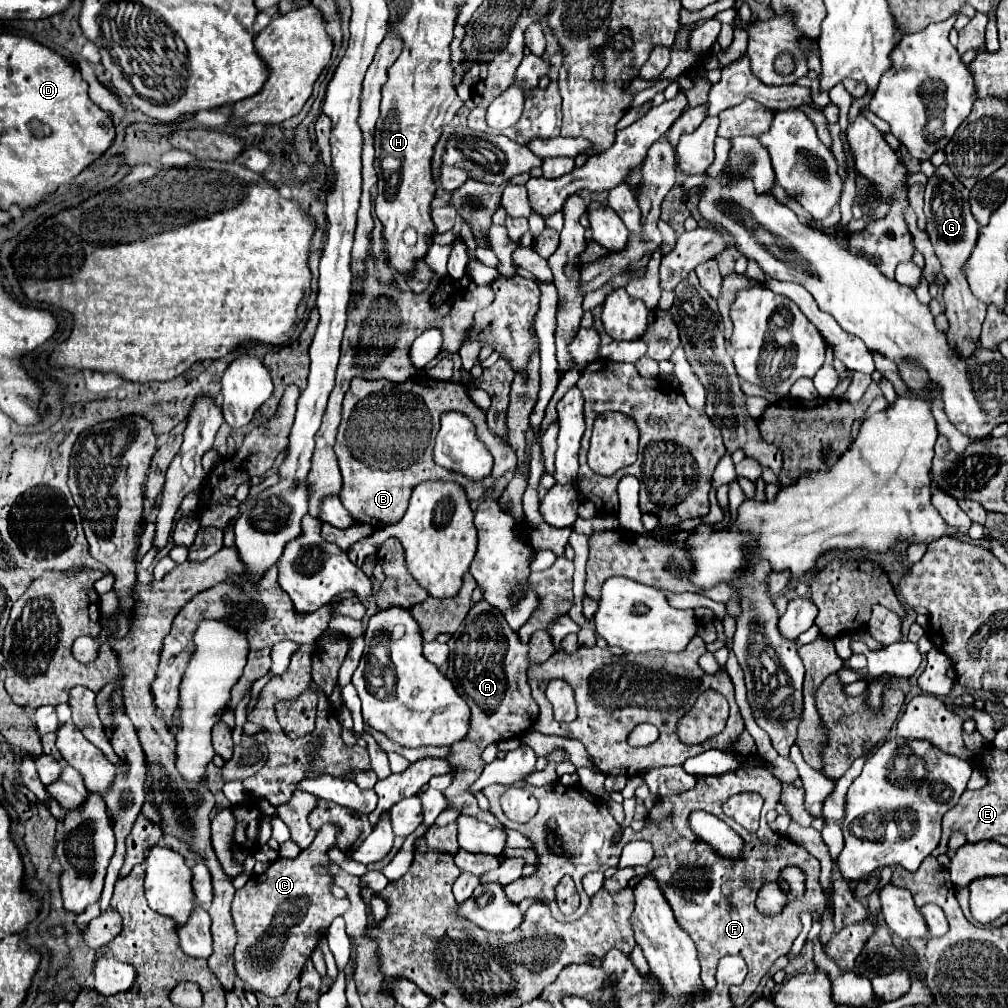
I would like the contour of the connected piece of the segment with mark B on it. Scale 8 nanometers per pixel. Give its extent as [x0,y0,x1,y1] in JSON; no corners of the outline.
[334,377,518,529]

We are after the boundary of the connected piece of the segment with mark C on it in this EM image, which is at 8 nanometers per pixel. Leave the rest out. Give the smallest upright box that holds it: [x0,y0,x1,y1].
[232,825,351,997]

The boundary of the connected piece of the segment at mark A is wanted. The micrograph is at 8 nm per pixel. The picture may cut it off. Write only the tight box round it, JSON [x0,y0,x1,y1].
[444,599,556,849]

